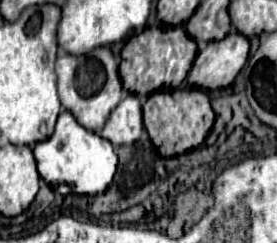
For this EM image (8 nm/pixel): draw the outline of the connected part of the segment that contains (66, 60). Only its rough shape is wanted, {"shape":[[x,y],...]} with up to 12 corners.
{"shape":[[108,47],[60,55],[58,97],[100,133],[122,99]]}

